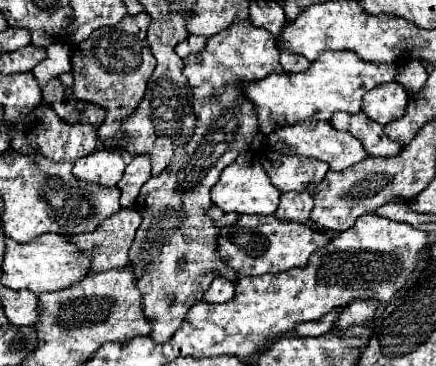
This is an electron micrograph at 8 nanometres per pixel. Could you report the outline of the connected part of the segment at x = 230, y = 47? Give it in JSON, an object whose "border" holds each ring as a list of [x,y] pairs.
{"border":[[[249,20],[235,22],[225,32],[207,38],[203,52],[191,54],[183,62],[183,74],[193,88],[197,124],[191,140],[175,150],[171,164],[141,186],[135,210],[143,222],[129,248],[129,264],[143,294],[143,314],[153,320],[149,336],[157,344],[169,342],[187,310],[203,300],[205,290],[217,276],[225,276],[231,282],[237,280],[237,274],[217,256],[219,228],[207,216],[213,204],[209,192],[223,168],[249,150],[253,136],[259,132],[255,108],[243,96],[239,82],[255,82],[263,80],[269,72],[283,72],[275,36],[265,28],[251,26]]]}

